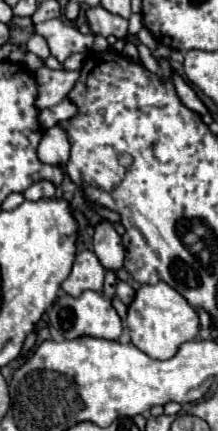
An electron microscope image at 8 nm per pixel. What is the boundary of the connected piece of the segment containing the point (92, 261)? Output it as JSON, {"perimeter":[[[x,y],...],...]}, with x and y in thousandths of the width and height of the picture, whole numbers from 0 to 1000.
{"perimeter":[[[367,582],[339,601],[321,638],[284,657],[284,671],[330,689],[367,689],[404,671],[468,680],[477,675],[477,633],[486,633],[477,615],[459,610],[459,601],[440,596],[431,582]]]}

